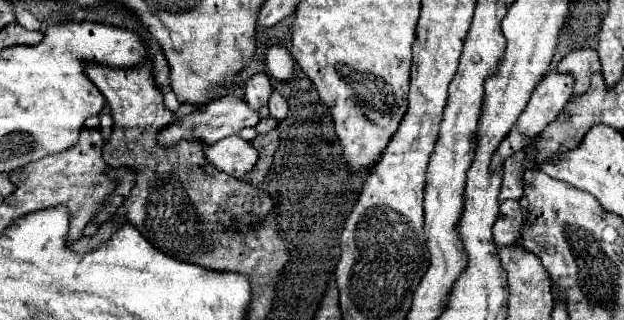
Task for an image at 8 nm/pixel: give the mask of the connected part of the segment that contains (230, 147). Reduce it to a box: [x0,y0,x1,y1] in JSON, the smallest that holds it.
[204,135,258,177]

